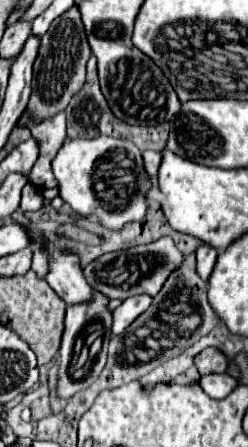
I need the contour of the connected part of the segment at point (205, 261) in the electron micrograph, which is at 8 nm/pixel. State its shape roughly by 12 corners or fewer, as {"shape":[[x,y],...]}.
{"shape":[[199,245],[197,271],[203,279],[209,279],[217,251],[211,245]]}

